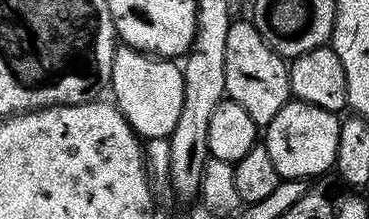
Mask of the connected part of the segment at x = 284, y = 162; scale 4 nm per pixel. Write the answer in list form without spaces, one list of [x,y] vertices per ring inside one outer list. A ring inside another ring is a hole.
[[[292,99],[270,121],[262,131],[262,142],[270,149],[270,158],[274,160],[274,169],[278,169],[281,179],[315,180],[315,175],[331,172],[336,166],[338,153],[338,133],[341,116],[334,111],[318,109],[318,105],[303,103],[301,99]]]

